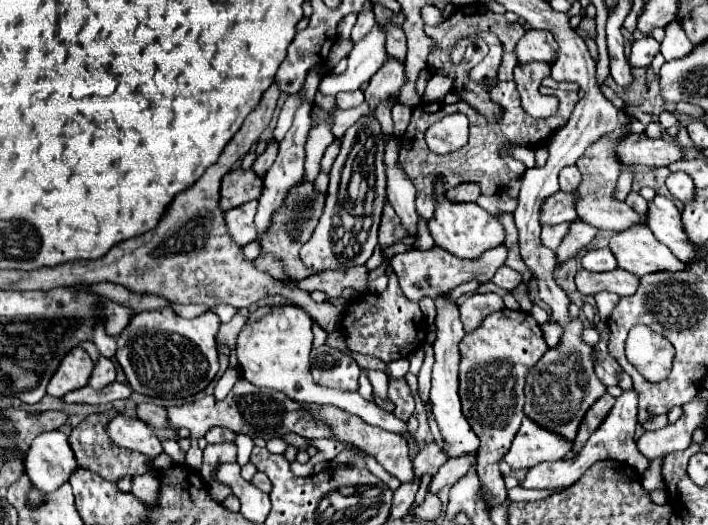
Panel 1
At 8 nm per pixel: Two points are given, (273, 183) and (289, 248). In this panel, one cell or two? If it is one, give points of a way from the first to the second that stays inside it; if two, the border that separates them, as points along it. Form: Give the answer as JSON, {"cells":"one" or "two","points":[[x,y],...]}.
{"cells":"two","points":[[260,244],[270,229],[271,223],[274,221],[275,213],[286,201],[290,190],[295,188],[295,185],[298,185],[299,181],[304,178]]}

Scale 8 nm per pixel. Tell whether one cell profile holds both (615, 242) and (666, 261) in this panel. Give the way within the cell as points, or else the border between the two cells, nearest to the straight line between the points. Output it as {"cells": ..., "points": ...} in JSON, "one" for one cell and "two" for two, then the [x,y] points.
{"cells":"one","points":[[641,248]]}

